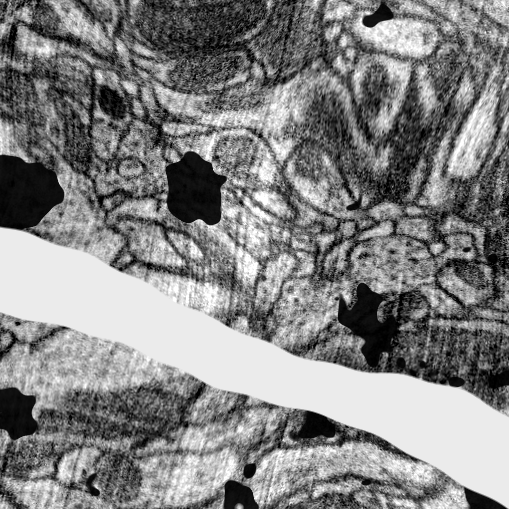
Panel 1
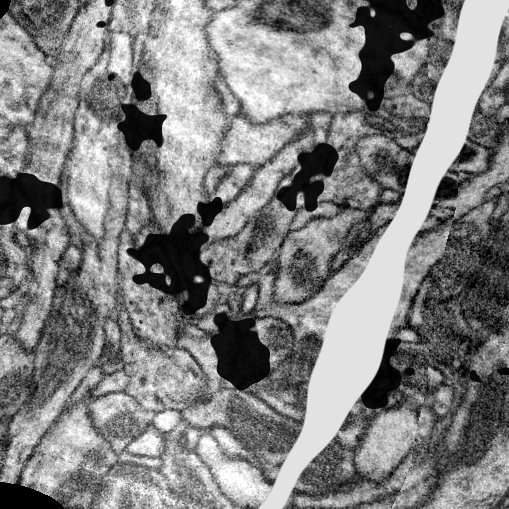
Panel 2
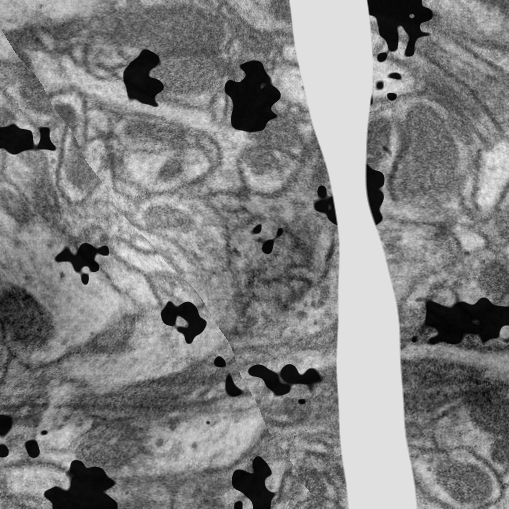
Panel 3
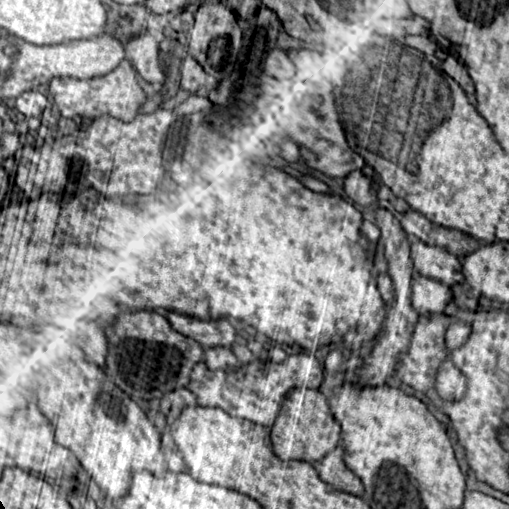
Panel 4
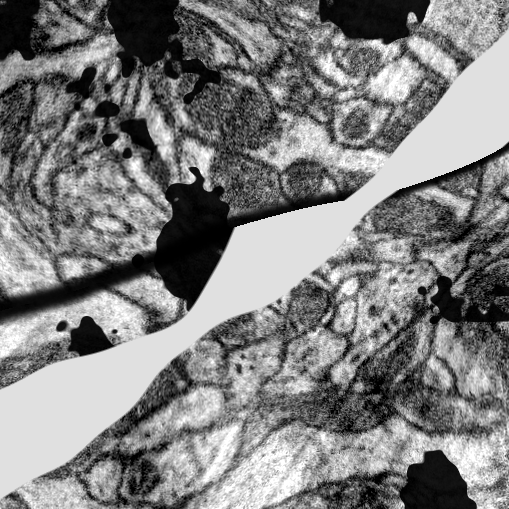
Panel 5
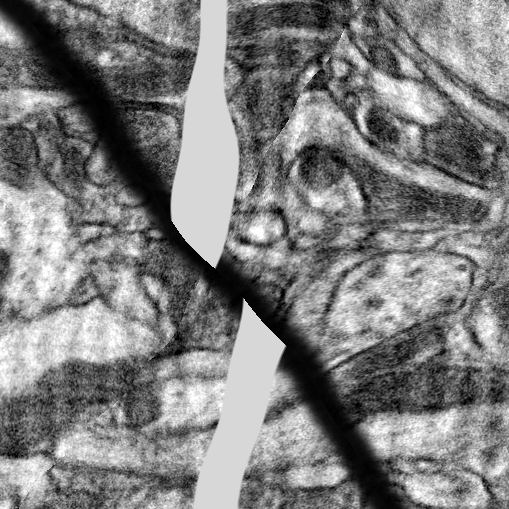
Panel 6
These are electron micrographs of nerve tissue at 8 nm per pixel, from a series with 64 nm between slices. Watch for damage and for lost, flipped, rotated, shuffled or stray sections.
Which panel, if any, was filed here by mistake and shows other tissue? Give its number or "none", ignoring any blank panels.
4

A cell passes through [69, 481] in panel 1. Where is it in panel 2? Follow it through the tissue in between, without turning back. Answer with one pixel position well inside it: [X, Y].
[119, 60]

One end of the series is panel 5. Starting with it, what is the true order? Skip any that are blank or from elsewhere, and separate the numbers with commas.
5, 6, 1, 2, 3

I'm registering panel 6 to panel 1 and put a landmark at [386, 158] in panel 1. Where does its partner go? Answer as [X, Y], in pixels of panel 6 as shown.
[423, 180]

